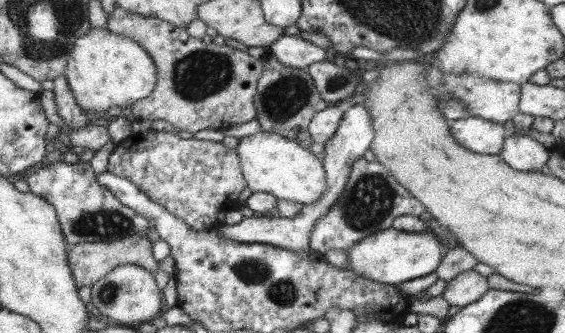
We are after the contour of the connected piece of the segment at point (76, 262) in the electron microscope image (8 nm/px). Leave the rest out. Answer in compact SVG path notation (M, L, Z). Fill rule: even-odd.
M138 235L124 237L114 242L82 242L72 247L69 245L68 256L76 285L80 285L80 287L94 286L100 279L111 274L113 270L126 264L135 264L147 268L147 271L158 269L158 261L152 257L152 243L146 237L138 237Z

